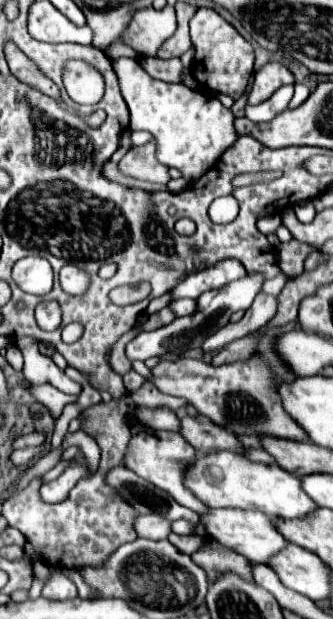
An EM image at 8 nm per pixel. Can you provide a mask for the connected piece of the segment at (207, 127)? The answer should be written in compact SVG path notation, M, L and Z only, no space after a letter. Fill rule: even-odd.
M134 58L114 60L122 96L130 110L130 130L146 130L156 138L156 156L162 164L178 168L186 182L196 182L236 140L234 114L206 92L150 78Z

